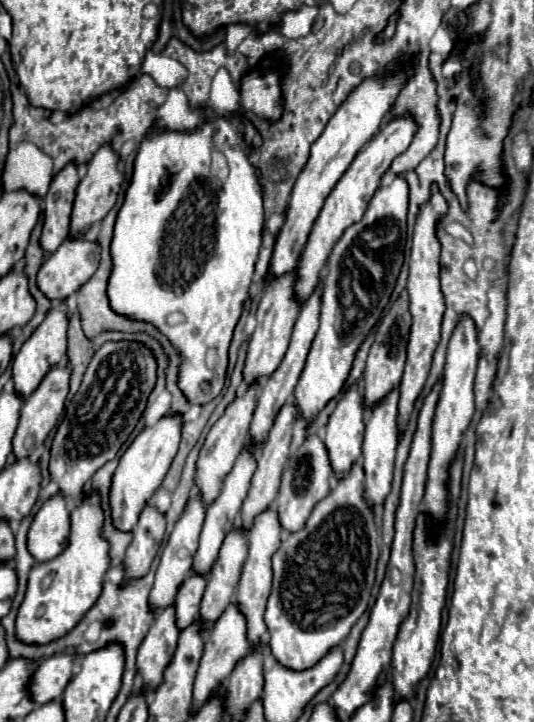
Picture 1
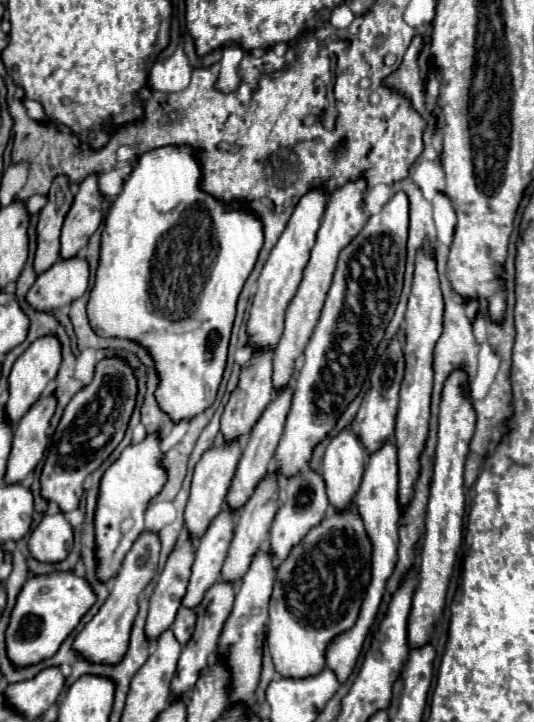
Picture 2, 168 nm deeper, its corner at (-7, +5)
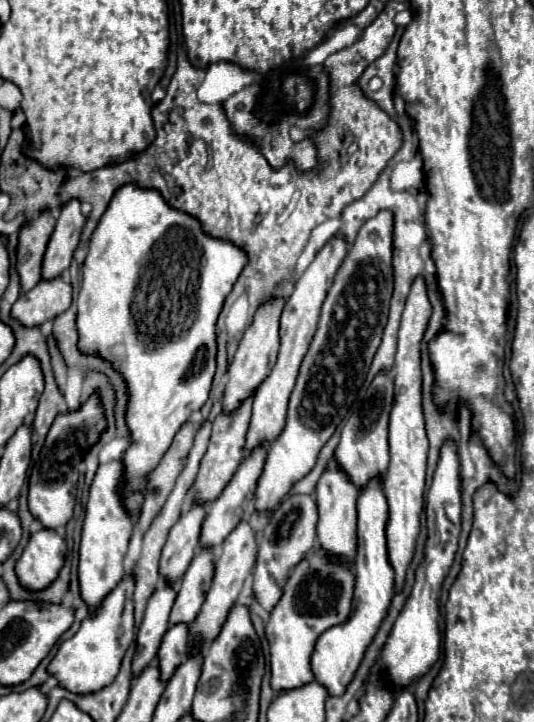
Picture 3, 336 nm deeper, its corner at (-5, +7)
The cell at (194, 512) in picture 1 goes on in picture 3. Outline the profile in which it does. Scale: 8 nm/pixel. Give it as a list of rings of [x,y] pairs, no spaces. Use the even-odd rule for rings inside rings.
[[[165,583],[161,589],[155,589],[147,601],[145,617],[137,633],[137,651],[133,657],[133,675],[139,675],[155,657],[161,645],[163,633],[169,629],[169,613],[175,603],[175,589],[171,583]]]

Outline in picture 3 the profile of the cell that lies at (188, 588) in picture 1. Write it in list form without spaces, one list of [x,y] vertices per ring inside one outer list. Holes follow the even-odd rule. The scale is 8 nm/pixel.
[[[187,623],[171,625],[169,631],[163,635],[163,643],[161,643],[161,649],[157,655],[163,681],[167,681],[171,677],[171,673],[185,659],[187,649],[189,649],[189,641],[191,641],[191,631],[189,631]]]

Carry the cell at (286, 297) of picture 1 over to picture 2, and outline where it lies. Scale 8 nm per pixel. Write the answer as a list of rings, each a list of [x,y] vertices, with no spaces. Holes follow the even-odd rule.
[[[257,351],[251,355],[249,363],[243,367],[239,385],[231,393],[229,403],[225,405],[225,411],[221,415],[221,435],[223,435],[225,443],[231,443],[231,441],[245,437],[251,431],[251,427],[257,423],[257,419],[265,411],[265,407],[271,403],[273,393],[275,393],[273,383],[271,383],[271,373],[273,373],[271,363],[273,363],[273,351]]]

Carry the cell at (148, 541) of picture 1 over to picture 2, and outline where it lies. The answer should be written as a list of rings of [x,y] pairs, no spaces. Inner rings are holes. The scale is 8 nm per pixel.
[[[143,533],[131,547],[131,551],[125,555],[125,561],[121,565],[121,571],[117,573],[117,579],[111,581],[109,597],[97,611],[97,615],[85,625],[81,633],[77,633],[73,641],[73,651],[83,657],[89,663],[103,663],[103,665],[117,665],[127,647],[129,647],[129,635],[131,627],[137,615],[137,597],[141,591],[149,585],[157,571],[157,559],[159,559],[159,537],[157,533]]]

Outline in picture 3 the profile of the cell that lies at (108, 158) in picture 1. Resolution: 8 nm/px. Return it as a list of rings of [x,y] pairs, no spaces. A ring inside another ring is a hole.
[[[71,199],[65,203],[65,207],[59,213],[55,231],[53,231],[53,241],[49,241],[45,259],[43,259],[43,279],[59,277],[73,259],[73,251],[79,245],[81,231],[85,227],[87,217],[81,211],[81,201]]]

